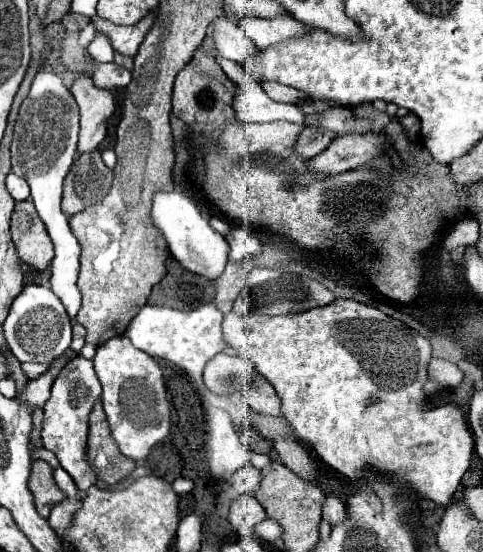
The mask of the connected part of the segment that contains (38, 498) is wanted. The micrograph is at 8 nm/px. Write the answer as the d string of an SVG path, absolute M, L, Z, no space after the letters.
M35 459L31 465L31 477L29 477L29 489L33 493L33 501L37 507L37 513L41 517L49 517L49 511L55 503L63 499L63 493L53 481L53 469L49 463Z

